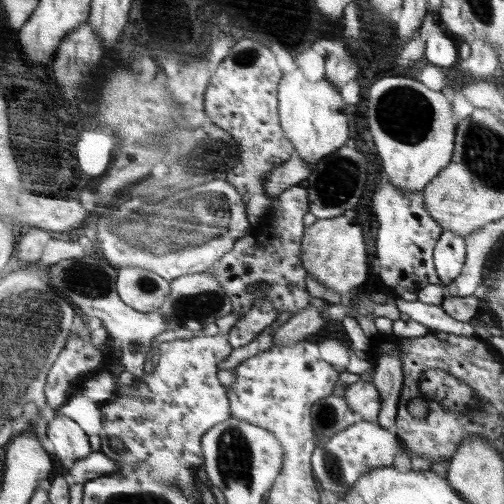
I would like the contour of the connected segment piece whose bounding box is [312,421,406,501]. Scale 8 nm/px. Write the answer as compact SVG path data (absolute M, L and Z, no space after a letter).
M362 421L352 424L316 448L315 455L312 456L312 472L332 501L342 500L352 491L361 476L369 470L391 466L394 458L404 453L406 447L400 443L396 433L384 429L384 426L378 425L376 421Z

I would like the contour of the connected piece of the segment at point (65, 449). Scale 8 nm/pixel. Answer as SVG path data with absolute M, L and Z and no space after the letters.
M58 414L49 424L48 436L55 445L53 451L62 462L71 460L77 463L93 454L90 436L76 420Z

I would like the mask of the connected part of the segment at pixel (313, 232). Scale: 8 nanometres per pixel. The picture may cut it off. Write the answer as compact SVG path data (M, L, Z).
M345 215L317 219L302 238L302 265L320 284L338 294L360 286L368 278L368 252L361 222Z

